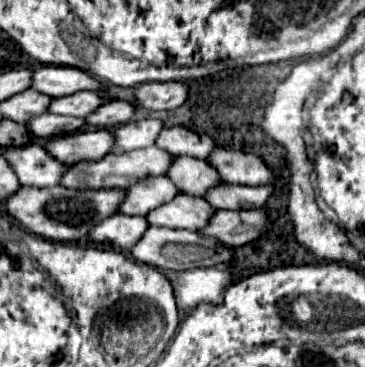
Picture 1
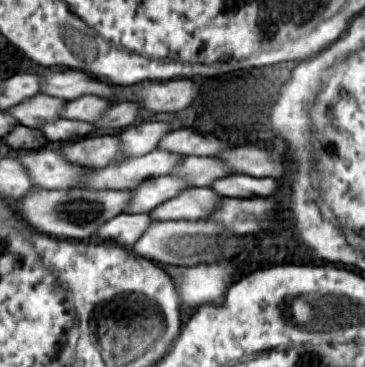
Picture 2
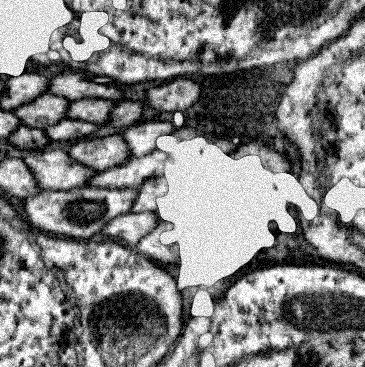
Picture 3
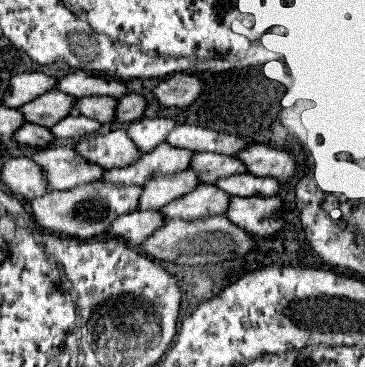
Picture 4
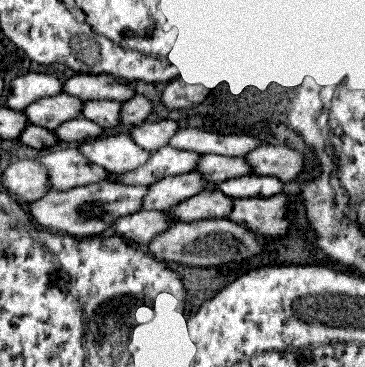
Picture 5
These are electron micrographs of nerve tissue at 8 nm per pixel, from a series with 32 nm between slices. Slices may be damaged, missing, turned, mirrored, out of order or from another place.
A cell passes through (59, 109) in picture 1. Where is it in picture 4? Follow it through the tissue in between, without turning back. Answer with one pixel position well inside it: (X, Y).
(102, 110)

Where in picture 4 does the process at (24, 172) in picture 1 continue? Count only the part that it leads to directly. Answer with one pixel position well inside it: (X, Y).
(62, 169)

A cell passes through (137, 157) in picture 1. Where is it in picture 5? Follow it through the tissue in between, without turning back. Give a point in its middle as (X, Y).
(166, 162)

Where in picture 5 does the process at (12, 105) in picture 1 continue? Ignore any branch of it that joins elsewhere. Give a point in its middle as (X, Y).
(52, 111)

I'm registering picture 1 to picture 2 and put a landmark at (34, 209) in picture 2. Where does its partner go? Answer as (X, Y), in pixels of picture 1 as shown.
(26, 209)

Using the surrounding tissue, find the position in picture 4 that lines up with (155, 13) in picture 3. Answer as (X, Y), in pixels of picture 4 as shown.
(152, 8)

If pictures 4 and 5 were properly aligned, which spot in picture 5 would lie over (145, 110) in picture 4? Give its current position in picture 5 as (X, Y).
(146, 114)

